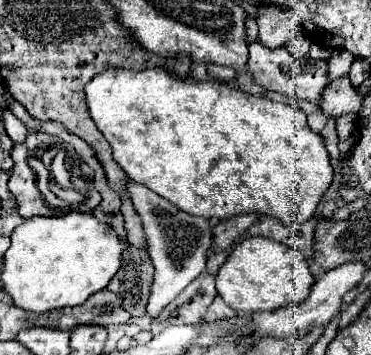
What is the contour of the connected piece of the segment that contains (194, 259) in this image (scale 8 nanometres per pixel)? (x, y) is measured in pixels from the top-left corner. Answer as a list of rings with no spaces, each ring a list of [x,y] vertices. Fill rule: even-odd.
[[[128,181],[126,187],[128,187],[126,195],[130,197],[138,217],[142,219],[148,255],[156,269],[152,285],[150,285],[150,299],[146,309],[150,317],[156,317],[164,305],[168,305],[192,279],[196,279],[196,275],[204,271],[206,257],[212,247],[212,223],[210,219],[196,217],[176,209],[168,199],[162,199],[160,195],[150,191],[146,185]]]

